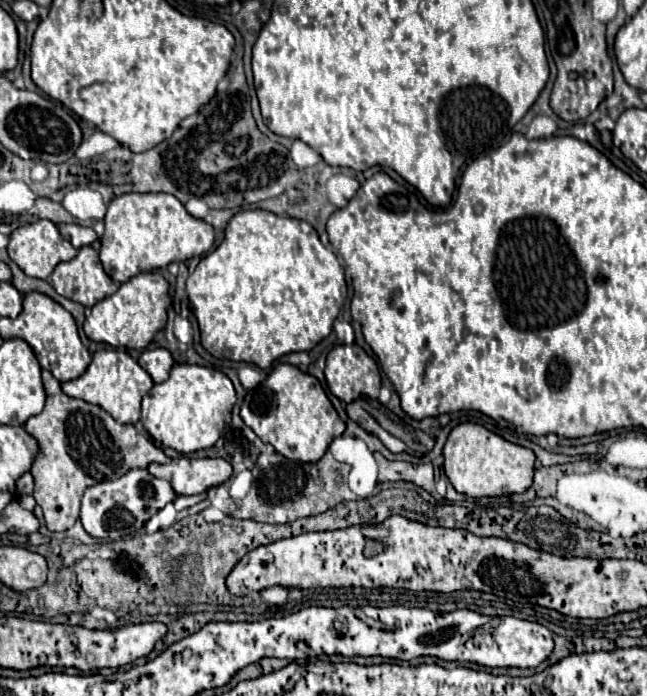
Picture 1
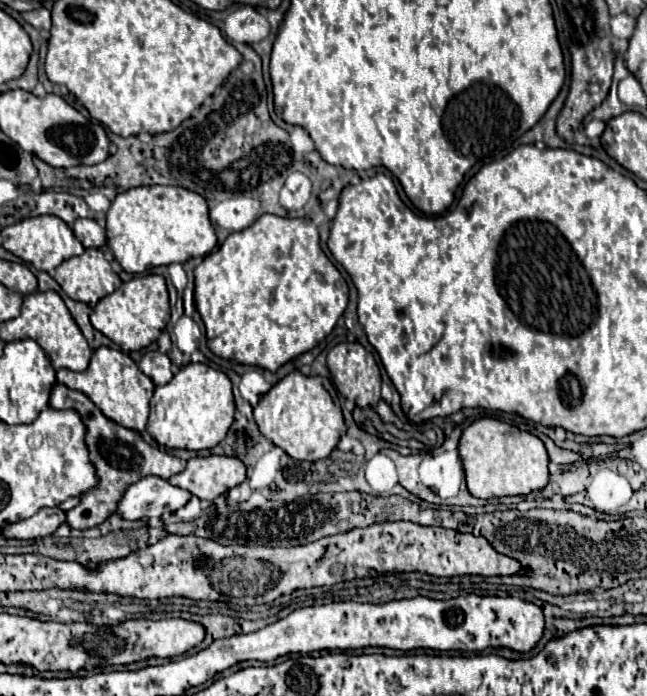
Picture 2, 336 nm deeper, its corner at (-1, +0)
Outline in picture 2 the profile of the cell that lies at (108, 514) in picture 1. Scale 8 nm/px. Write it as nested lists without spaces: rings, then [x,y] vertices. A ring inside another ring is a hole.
[[[146,476],[136,484],[130,484],[116,502],[116,514],[124,520],[142,520],[162,516],[164,512],[176,512],[190,500],[190,492],[172,486],[158,476]]]

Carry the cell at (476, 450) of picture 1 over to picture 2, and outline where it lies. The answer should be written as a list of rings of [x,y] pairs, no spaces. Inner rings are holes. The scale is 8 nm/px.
[[[496,418],[472,422],[462,432],[458,452],[464,464],[468,490],[476,498],[522,496],[538,492],[548,484],[548,454],[542,440]]]

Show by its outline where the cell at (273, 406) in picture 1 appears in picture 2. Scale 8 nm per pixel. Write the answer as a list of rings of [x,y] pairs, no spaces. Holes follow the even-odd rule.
[[[298,370],[290,372],[278,384],[274,384],[266,396],[262,396],[254,408],[254,420],[262,436],[282,448],[288,456],[308,462],[326,458],[346,432],[340,404],[336,404],[322,386],[322,378],[302,376]]]

